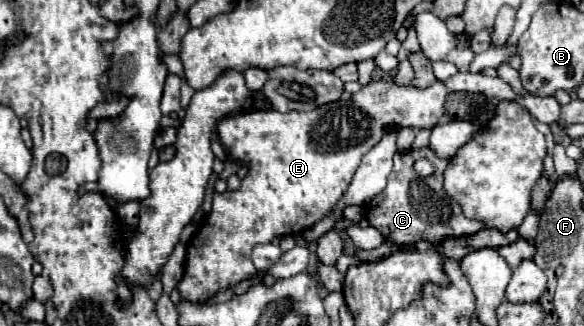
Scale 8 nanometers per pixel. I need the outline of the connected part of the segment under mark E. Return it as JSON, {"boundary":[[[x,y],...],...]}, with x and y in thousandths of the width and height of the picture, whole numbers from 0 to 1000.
{"boundary":[[[649,245],[618,264],[618,276],[608,282],[598,301],[598,313],[563,313],[533,344],[481,350],[474,337],[433,337],[378,368],[372,387],[378,442],[392,454],[399,485],[426,503],[426,528],[413,552],[413,571],[406,583],[385,583],[382,595],[365,601],[358,693],[351,675],[351,687],[330,718],[330,730],[320,748],[317,840],[303,871],[310,908],[330,926],[351,926],[368,902],[440,847],[440,828],[430,804],[430,767],[437,748],[464,742],[474,724],[509,724],[550,669],[557,669],[594,589],[601,546],[615,515],[615,497],[625,479],[625,466],[632,466],[635,448],[642,448],[646,429],[652,429],[656,393],[663,380],[680,380],[683,393],[741,393],[762,356],[759,319],[765,288],[765,264],[752,245],[745,245],[745,258],[738,258],[728,276],[707,264],[680,264],[670,245]]]}

